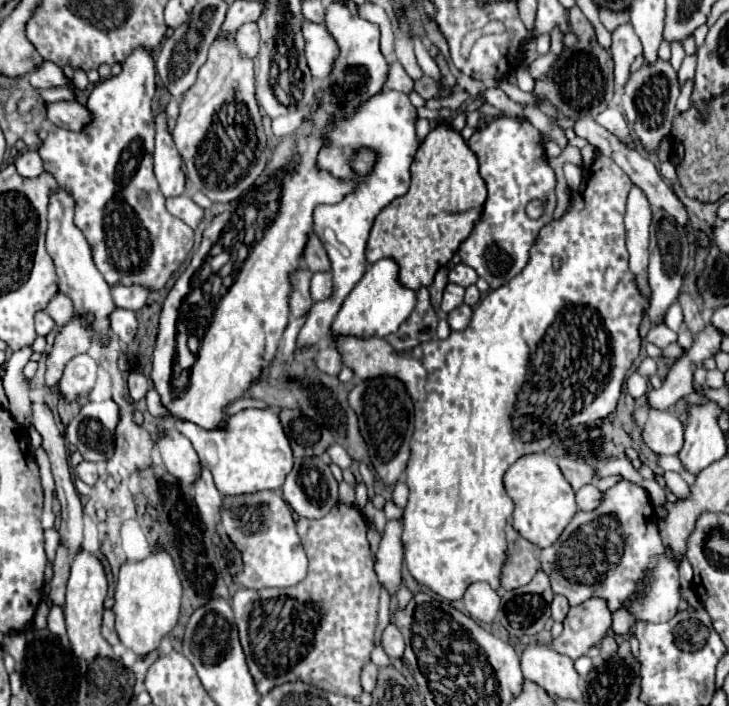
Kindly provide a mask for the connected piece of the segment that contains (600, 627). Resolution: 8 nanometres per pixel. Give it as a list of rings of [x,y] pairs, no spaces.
[[[591,598],[571,608],[563,626],[563,634],[549,646],[553,646],[553,650],[559,654],[567,654],[569,658],[579,658],[585,656],[593,644],[599,644],[605,638],[607,630],[611,628],[611,612],[605,600]]]

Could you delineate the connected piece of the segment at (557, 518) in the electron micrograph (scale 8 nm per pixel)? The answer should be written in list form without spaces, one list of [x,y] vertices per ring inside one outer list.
[[[545,452],[521,456],[505,472],[503,484],[505,484],[505,490],[507,490],[509,498],[515,504],[515,510],[513,510],[513,528],[525,540],[537,544],[539,548],[551,546],[559,538],[559,534],[563,532],[563,528],[571,522],[571,518],[575,516],[575,512],[577,512],[573,488],[563,478],[563,474],[561,474],[555,458],[551,458]]]

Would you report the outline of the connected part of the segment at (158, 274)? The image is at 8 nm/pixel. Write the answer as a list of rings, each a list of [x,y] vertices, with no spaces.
[[[137,48],[125,62],[123,62],[123,70],[119,76],[113,76],[113,78],[107,78],[103,82],[99,82],[93,92],[89,94],[89,100],[87,100],[87,110],[91,112],[91,122],[83,126],[81,132],[71,132],[71,130],[65,130],[65,128],[59,128],[59,126],[51,126],[49,128],[49,136],[47,140],[39,146],[39,156],[45,164],[45,170],[59,182],[61,188],[65,188],[73,200],[75,200],[75,226],[83,232],[83,236],[87,238],[89,246],[91,246],[91,252],[93,252],[93,262],[97,266],[97,270],[103,274],[105,282],[113,288],[113,286],[145,286],[149,292],[155,288],[155,292],[159,292],[161,288],[165,288],[167,280],[171,278],[171,274],[175,270],[181,268],[181,264],[185,262],[187,254],[191,252],[193,248],[193,230],[179,218],[175,218],[173,214],[167,212],[165,208],[165,196],[161,194],[159,190],[159,184],[155,180],[155,174],[153,174],[153,138],[155,138],[155,128],[153,128],[153,110],[151,110],[151,102],[153,102],[153,96],[155,96],[155,62],[151,58],[151,54],[147,54],[143,48]]]

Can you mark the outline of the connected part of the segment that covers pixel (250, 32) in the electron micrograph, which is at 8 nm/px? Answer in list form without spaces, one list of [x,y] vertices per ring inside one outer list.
[[[247,22],[245,26],[241,26],[235,34],[237,46],[241,50],[243,56],[255,58],[259,52],[259,34],[257,34],[257,24],[255,22]]]

